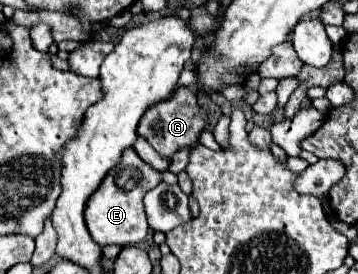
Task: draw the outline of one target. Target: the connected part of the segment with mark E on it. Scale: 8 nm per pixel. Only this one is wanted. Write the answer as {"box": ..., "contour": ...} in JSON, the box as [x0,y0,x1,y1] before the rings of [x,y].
{"box":[84,148,162,248],"contour":[[[128,148],[122,154],[120,164],[108,172],[108,176],[102,180],[102,186],[90,196],[86,204],[84,218],[94,242],[98,242],[100,246],[114,244],[120,248],[144,242],[148,234],[148,222],[146,222],[142,198],[148,190],[156,188],[160,182],[162,182],[160,172],[150,168],[146,162],[140,160],[140,156],[134,150]]]}

